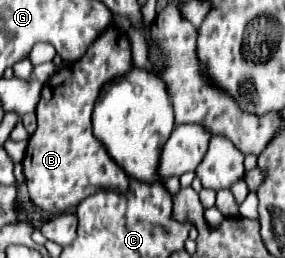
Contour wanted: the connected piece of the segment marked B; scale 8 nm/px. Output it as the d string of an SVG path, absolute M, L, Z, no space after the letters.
M112 26L96 38L78 62L56 72L42 88L42 98L36 106L38 130L30 136L22 160L28 194L38 208L50 214L60 214L76 208L84 198L98 190L128 190L130 178L120 166L116 166L116 162L112 162L104 144L92 134L92 110L102 86L112 78L128 74L132 66L130 42L120 28Z

